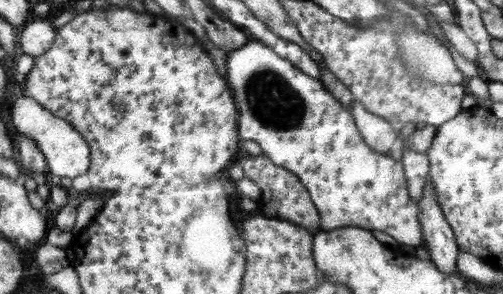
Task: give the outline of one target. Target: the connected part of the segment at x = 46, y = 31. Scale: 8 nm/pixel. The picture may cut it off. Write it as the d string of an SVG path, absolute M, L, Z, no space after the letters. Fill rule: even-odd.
M47 17L26 23L17 31L18 41L24 54L37 57L46 52L54 42L57 30L58 28L55 28Z

